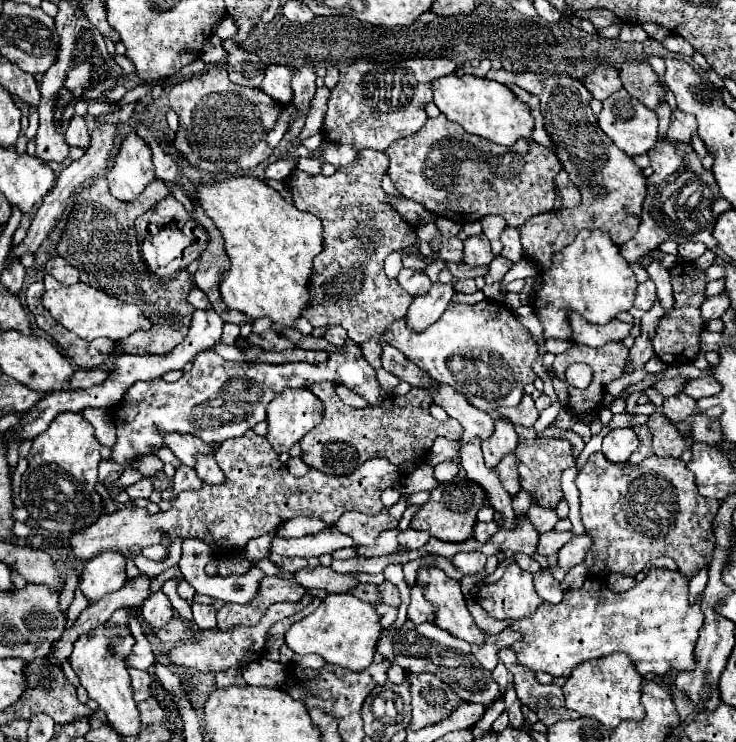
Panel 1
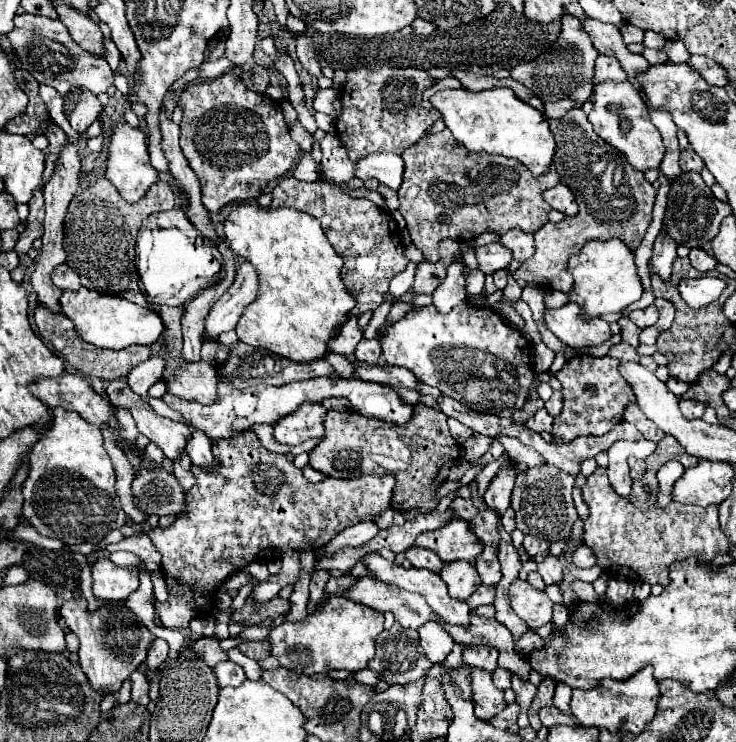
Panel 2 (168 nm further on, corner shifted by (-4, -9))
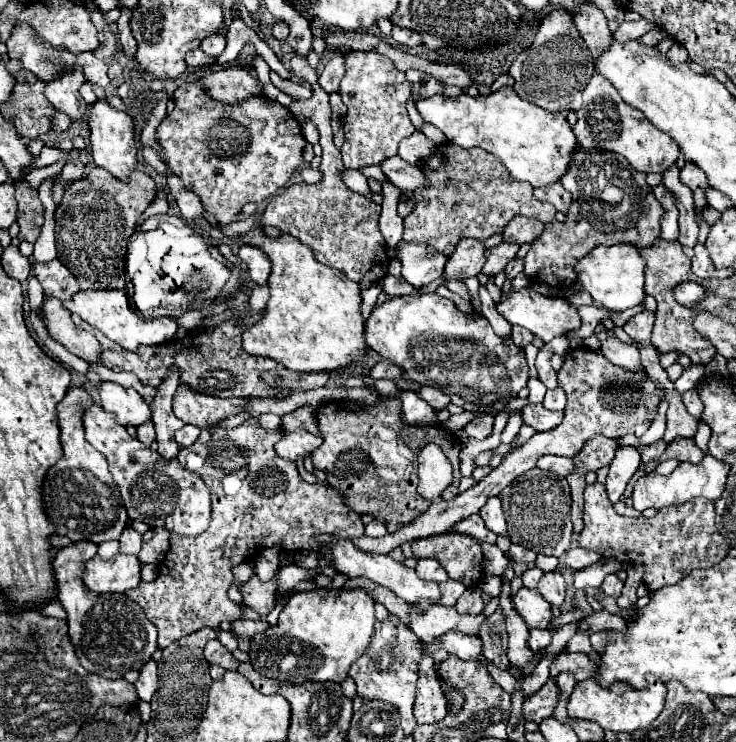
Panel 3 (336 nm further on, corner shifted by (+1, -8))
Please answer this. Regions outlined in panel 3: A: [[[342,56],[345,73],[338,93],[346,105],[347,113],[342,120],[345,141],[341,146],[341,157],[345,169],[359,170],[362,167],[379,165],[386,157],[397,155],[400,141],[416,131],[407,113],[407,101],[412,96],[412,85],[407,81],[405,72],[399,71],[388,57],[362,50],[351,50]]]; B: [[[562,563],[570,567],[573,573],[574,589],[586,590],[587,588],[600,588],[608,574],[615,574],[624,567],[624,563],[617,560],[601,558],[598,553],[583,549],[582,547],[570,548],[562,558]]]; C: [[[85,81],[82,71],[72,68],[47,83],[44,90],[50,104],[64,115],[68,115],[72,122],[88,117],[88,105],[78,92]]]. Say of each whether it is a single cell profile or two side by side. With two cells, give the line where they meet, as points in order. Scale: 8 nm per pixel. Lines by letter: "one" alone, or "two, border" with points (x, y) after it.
A: one
B: two, border (600, 557), (587, 567), (572, 572)
C: one

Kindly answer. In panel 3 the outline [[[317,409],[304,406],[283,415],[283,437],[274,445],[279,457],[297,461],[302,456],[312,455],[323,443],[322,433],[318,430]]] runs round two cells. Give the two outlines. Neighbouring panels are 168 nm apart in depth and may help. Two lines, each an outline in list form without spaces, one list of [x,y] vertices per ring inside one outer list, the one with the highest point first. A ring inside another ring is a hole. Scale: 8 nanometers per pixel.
[[[304,406],[296,408],[293,412],[283,415],[282,430],[290,431],[295,428],[306,429],[309,433],[321,437],[316,419],[317,409],[315,407]]]
[[[295,428],[290,431],[283,430],[283,437],[276,442],[274,450],[283,459],[297,461],[302,456],[312,455],[322,442],[322,436],[317,437],[306,429]]]

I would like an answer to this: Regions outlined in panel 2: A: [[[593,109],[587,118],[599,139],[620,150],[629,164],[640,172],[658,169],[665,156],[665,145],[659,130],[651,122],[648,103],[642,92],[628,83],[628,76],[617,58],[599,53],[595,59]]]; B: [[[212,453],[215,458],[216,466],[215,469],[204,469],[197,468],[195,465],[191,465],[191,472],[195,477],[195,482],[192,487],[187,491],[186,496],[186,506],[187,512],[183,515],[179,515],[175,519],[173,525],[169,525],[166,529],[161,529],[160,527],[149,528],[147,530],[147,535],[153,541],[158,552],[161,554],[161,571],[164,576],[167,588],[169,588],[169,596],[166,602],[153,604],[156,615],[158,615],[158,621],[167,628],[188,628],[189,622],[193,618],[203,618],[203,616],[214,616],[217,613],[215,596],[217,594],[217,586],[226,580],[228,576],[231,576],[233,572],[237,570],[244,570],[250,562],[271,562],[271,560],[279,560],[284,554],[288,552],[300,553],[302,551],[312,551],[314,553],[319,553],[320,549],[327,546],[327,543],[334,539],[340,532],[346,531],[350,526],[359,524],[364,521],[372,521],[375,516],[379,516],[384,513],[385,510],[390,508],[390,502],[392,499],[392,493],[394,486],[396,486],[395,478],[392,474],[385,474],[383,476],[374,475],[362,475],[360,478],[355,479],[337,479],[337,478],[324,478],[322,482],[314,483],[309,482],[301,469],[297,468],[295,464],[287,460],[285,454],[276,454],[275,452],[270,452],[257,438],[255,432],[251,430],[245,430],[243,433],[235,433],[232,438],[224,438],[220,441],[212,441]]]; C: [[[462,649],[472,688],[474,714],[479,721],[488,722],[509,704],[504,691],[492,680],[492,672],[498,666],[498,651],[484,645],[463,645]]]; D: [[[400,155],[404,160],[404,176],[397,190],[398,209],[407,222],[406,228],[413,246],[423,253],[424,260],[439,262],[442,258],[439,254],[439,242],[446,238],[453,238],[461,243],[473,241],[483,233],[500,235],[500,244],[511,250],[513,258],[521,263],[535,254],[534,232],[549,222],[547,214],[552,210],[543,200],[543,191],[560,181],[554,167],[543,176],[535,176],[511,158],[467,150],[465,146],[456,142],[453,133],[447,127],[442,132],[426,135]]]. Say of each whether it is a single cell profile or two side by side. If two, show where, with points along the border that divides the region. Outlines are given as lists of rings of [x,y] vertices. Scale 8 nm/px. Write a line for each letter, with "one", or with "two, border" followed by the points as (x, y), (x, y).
A: two, border (626, 82), (606, 79), (594, 83)
B: one
C: two, border (466, 665), (475, 665), (491, 673)
D: two, border (533, 234), (516, 226), (500, 235)

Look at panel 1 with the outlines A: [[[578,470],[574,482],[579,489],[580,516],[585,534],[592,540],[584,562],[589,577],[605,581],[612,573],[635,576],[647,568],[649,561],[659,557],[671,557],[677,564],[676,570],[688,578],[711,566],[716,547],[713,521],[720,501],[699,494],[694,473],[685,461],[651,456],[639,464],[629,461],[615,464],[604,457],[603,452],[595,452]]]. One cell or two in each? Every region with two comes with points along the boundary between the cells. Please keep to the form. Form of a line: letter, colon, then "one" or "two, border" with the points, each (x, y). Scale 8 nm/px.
A: one

